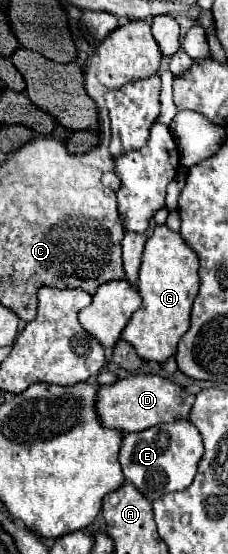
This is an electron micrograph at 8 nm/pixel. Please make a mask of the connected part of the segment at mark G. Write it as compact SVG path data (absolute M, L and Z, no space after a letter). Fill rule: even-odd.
M155 225L153 233L145 243L139 269L139 295L141 307L129 319L123 339L129 341L139 357L163 363L177 353L177 343L189 329L189 313L193 299L199 291L199 257L191 247L185 245L181 233L171 231L167 225Z

